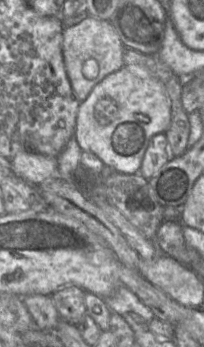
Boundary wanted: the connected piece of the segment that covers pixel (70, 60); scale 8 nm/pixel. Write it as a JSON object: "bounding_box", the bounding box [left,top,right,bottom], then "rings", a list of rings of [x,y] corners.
{"bounding_box":[63,16,124,103],"rings":[[[90,16],[80,23],[63,29],[63,61],[72,90],[81,103],[95,85],[107,75],[124,66],[123,43],[115,28],[108,20]]]}

